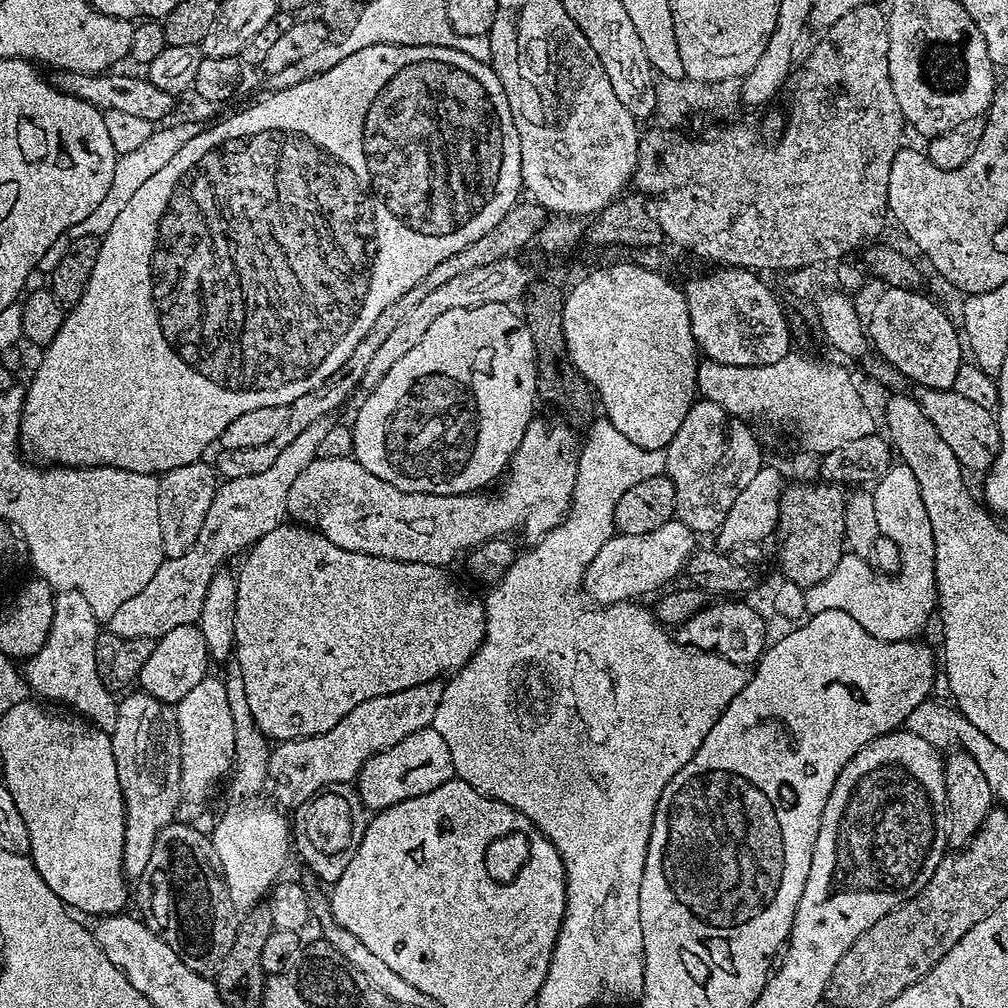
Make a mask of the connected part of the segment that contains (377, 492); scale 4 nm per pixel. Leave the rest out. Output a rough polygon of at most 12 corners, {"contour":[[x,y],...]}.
{"contour":[[533,418],[497,492],[403,492],[318,458],[288,516],[342,550],[448,566],[563,524],[577,429]]}

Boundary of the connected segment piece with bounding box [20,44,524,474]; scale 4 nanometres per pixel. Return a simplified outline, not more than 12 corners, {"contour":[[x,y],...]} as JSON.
{"contour":[[366,46],[102,237],[20,442],[163,474],[521,199],[491,64]]}

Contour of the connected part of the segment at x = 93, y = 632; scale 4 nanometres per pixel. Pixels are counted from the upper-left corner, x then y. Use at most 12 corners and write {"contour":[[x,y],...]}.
{"contour":[[57,591],[49,637],[22,672],[37,697],[111,734],[120,705],[98,674],[101,631]]}

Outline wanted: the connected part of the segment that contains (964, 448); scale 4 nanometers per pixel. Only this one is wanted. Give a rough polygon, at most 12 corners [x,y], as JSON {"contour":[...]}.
{"contour":[[917,387],[963,469],[987,471],[1000,449],[994,412],[953,391]]}

